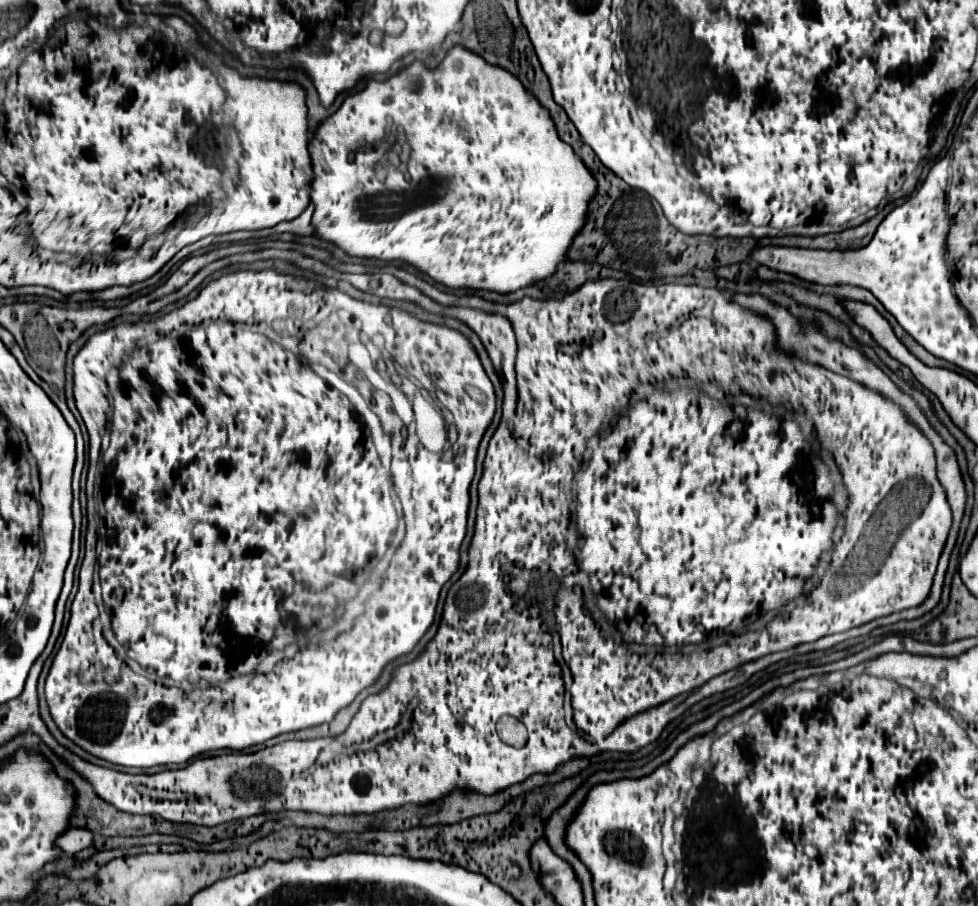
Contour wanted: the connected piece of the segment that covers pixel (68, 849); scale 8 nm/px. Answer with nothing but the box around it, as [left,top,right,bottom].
[56,828,94,856]

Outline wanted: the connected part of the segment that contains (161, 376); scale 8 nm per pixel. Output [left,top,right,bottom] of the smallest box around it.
[46,270,496,768]

